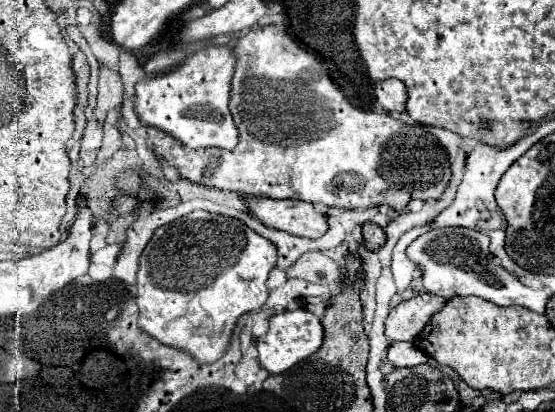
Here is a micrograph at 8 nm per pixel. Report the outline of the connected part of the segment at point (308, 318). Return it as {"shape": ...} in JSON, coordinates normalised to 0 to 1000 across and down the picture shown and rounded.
{"shape":[[[530,752],[530,757],[497,762],[483,777],[483,806],[461,825],[465,874],[483,903],[508,908],[519,893],[526,893],[530,883],[537,883],[541,874],[566,859],[580,840],[580,816],[584,816],[584,806],[580,806],[577,777],[555,752]]]}

